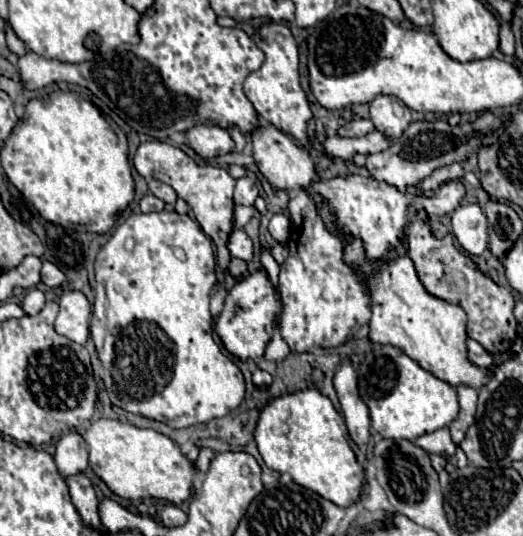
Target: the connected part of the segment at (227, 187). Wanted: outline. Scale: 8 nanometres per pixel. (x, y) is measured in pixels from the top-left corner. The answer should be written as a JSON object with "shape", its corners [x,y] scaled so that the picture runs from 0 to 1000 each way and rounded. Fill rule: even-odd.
{"shape":[[[272,265],[264,272],[264,284],[256,291],[256,313],[275,328],[275,332],[302,332],[333,351],[333,358],[356,373],[356,381],[367,388],[375,414],[386,422],[386,429],[413,451],[417,459],[417,493],[424,504],[436,496],[436,440],[444,433],[444,358],[451,347],[451,336],[428,317],[428,313],[409,313],[409,310],[379,310],[363,291],[356,291],[344,276],[317,269],[317,265]]]}

